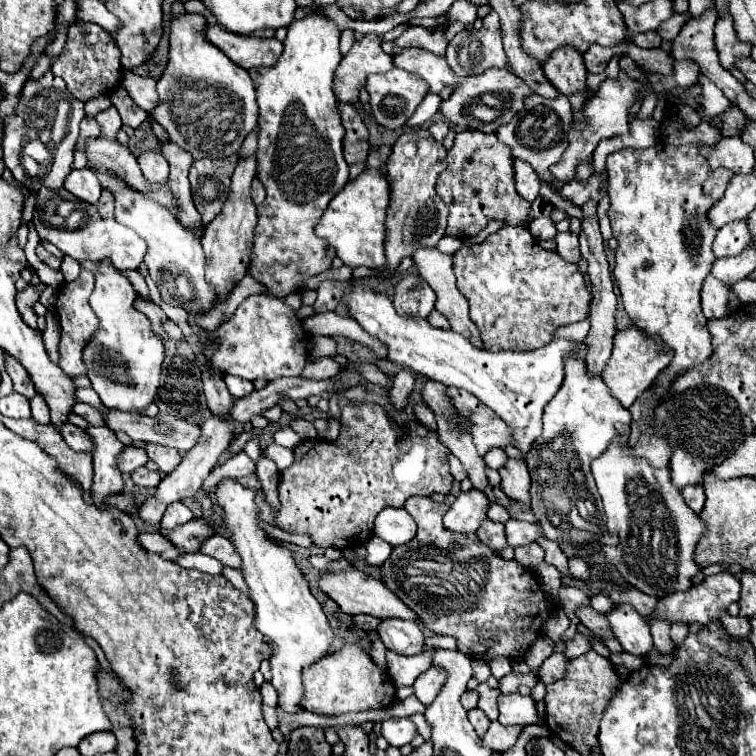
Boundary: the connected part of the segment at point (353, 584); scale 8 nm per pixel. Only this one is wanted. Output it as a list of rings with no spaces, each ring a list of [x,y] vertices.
[[[348,567],[346,571],[328,571],[328,573],[324,573],[322,577],[320,577],[320,581],[318,581],[318,587],[328,595],[328,597],[332,597],[338,605],[340,605],[340,609],[344,611],[344,613],[348,613],[350,615],[359,615],[365,614],[370,615],[372,617],[380,617],[380,619],[388,619],[388,618],[398,618],[398,619],[410,619],[412,621],[418,621],[418,623],[422,623],[420,619],[418,619],[418,615],[416,613],[412,613],[410,611],[410,607],[406,607],[402,601],[398,601],[398,597],[380,581],[380,579],[374,579],[372,575],[366,575],[366,573],[362,573],[362,571],[358,571],[358,569],[354,569],[354,567]]]

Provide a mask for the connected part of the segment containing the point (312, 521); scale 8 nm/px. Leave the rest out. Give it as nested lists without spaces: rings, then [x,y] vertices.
[[[350,403],[342,409],[342,427],[346,427],[338,441],[336,441],[336,447],[334,443],[330,441],[318,441],[318,439],[308,439],[308,441],[302,441],[296,449],[294,449],[294,465],[290,469],[284,469],[282,475],[280,475],[280,485],[278,485],[278,493],[280,493],[280,513],[276,517],[276,523],[280,529],[284,531],[290,531],[290,533],[308,533],[312,537],[312,541],[318,545],[318,547],[336,547],[336,549],[356,549],[356,547],[362,547],[370,537],[372,537],[372,531],[374,531],[374,519],[376,515],[386,509],[386,507],[404,507],[404,501],[412,495],[432,495],[432,493],[444,493],[448,495],[450,489],[452,489],[452,473],[450,473],[450,465],[448,465],[448,449],[440,443],[438,439],[438,431],[430,431],[426,429],[420,421],[410,421],[410,423],[404,423],[404,425],[398,425],[396,421],[392,421],[386,413],[386,409],[378,403]]]

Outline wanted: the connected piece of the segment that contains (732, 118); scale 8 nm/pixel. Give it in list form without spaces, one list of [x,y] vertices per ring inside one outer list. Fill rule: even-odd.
[[[728,107],[722,115],[718,115],[718,119],[722,121],[722,127],[720,131],[726,135],[726,137],[740,137],[742,135],[742,129],[748,125],[748,117],[738,109],[738,107]]]

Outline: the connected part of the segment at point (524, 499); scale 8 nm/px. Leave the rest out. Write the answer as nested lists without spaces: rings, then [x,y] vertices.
[[[508,459],[508,463],[500,469],[500,477],[502,477],[500,487],[510,499],[526,505],[530,503],[530,475],[524,461]]]

